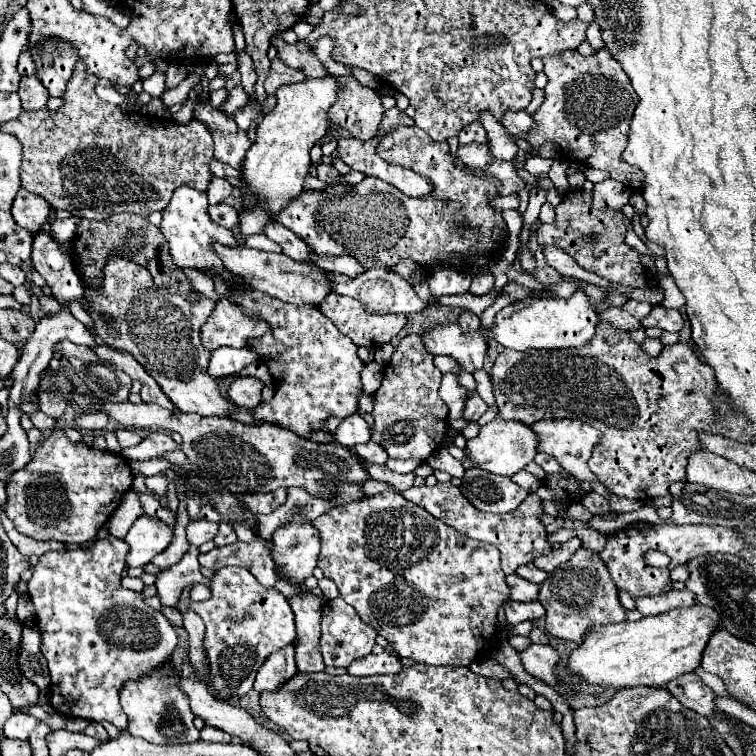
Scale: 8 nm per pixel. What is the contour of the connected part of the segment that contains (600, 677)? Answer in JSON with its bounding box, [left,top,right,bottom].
[566,604,718,686]

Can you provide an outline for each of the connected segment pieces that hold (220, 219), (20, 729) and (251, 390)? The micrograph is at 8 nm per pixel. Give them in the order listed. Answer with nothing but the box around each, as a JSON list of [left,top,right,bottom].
[[208,202,238,228],[4,712,40,740],[228,378,264,408]]

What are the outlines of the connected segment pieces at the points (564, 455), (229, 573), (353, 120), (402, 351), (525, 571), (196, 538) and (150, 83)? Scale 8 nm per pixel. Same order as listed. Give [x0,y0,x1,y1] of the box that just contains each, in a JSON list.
[[530,420,610,498],[190,566,294,700],[328,76,384,140],[372,334,448,462],[516,562,548,584],[186,520,218,546],[144,72,164,96]]

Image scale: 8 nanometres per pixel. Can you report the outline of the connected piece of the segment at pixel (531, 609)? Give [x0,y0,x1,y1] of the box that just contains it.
[506,600,544,624]

